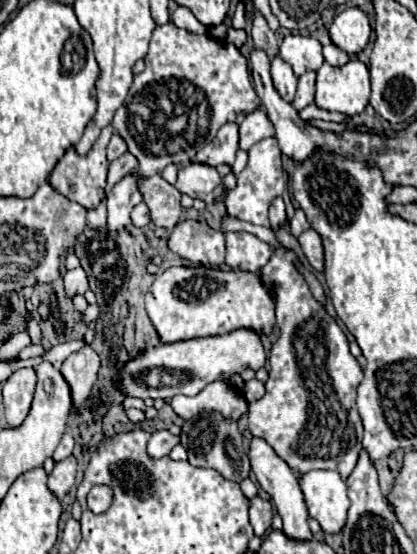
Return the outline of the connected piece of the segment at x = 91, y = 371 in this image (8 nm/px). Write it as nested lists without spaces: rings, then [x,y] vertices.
[[[84,346],[80,352],[74,352],[64,360],[60,372],[70,386],[74,414],[82,414],[86,410],[86,402],[96,382],[98,368],[100,356],[90,346]]]

